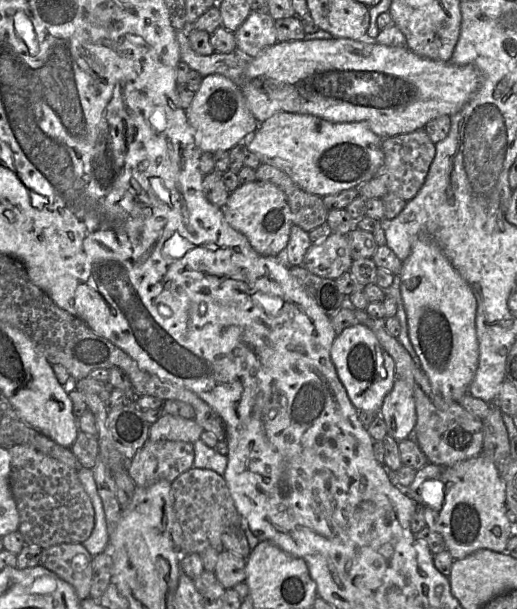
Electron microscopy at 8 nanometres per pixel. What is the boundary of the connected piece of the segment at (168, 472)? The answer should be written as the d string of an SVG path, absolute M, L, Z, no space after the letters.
M147 440L128 461L128 473L136 487L146 488L167 480L172 483L179 475L193 468L194 445L182 441Z

